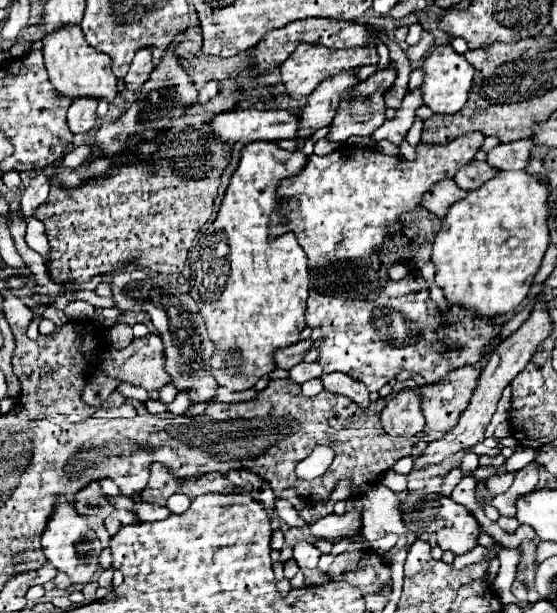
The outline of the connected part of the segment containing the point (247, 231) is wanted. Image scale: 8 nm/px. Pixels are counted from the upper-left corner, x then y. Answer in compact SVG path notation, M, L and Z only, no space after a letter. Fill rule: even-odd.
M255 141L241 151L241 161L231 177L229 189L225 193L223 205L217 213L215 223L211 223L195 247L189 251L189 285L191 297L197 299L199 311L207 323L211 341L217 345L217 351L211 359L211 371L221 387L231 391L243 391L255 387L255 383L275 371L275 351L285 349L301 341L299 333L307 327L305 309L309 297L309 269L307 257L299 247L293 235L281 235L277 241L269 241L269 217L277 207L277 185L283 177L293 177L307 163L307 157L301 151L283 151L275 141ZM221 243L229 247L229 257L221 257Z

